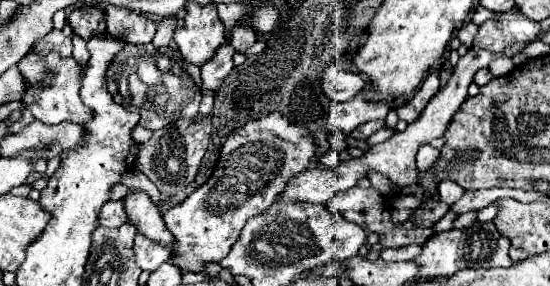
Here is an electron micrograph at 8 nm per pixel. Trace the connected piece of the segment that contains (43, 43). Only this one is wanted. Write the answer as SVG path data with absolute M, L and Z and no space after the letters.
M52 28L44 38L40 38L28 54L38 54L38 56L48 56L50 52L58 52L62 58L72 56L72 36L64 36L60 30Z

